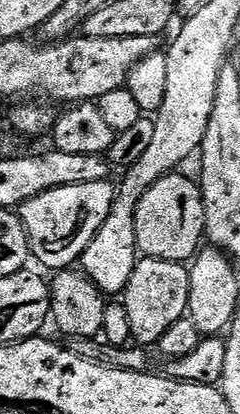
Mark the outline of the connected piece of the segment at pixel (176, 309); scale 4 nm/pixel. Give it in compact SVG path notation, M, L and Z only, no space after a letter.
M152 256L136 259L133 274L121 293L121 302L129 314L131 340L136 345L158 345L161 334L165 334L173 322L187 316L190 277L188 265L178 260L162 260Z

